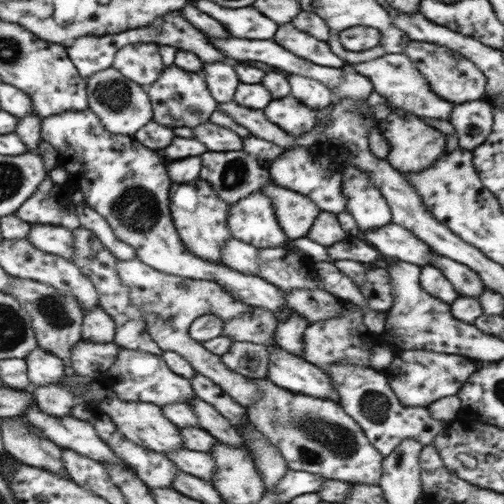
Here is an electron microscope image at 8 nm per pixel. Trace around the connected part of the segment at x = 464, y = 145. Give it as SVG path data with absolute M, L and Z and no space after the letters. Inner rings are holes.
M481 99L455 104L450 113L459 148L474 151L492 133L494 107Z

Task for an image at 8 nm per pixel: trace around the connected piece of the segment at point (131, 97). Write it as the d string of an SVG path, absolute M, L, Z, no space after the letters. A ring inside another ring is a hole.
M114 67L95 72L86 78L89 109L102 121L108 133L134 136L143 126L153 120L152 104L145 88L126 78Z

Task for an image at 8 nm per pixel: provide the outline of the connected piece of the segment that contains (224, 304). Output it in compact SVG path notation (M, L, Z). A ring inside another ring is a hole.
M137 256L130 260L116 261L116 271L120 283L129 289L130 304L137 306L146 323L147 331L163 351L176 352L183 356L198 374L206 376L214 384L222 387L238 404L248 408L259 399L259 390L255 379L242 376L230 370L221 357L208 352L202 343L192 340L189 326L193 320L205 314L215 314L223 320L222 335L232 341L253 342L269 346L277 327L277 318L269 310L253 307L234 298L230 292L222 289L216 282L192 280L180 276L170 276L164 272L146 266Z

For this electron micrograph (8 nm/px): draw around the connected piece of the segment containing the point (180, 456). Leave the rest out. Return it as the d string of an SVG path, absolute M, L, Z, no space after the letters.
M178 449L165 454L180 470L192 476L210 481L215 469L215 462L208 452L198 452L192 449Z

